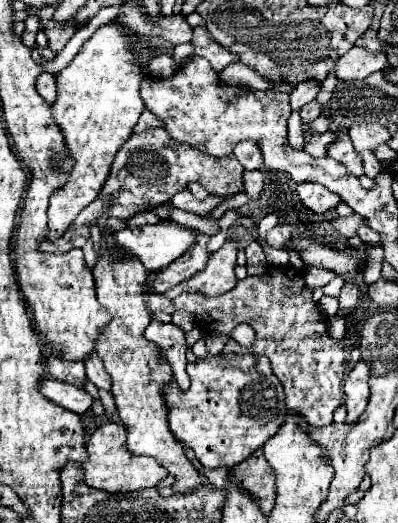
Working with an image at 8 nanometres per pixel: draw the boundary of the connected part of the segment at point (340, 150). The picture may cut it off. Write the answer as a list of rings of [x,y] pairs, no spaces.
[[[340,129],[338,139],[334,143],[330,143],[330,147],[328,147],[328,157],[340,161],[352,175],[356,175],[356,177],[364,175],[362,157],[354,151],[354,145],[348,137],[348,129]]]

